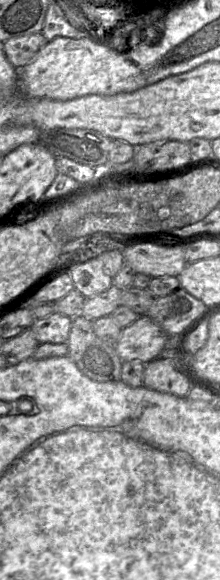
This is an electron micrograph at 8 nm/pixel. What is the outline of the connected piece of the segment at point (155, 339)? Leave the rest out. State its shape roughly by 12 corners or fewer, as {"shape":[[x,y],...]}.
{"shape":[[141,315],[122,329],[122,361],[149,363],[168,335]]}

